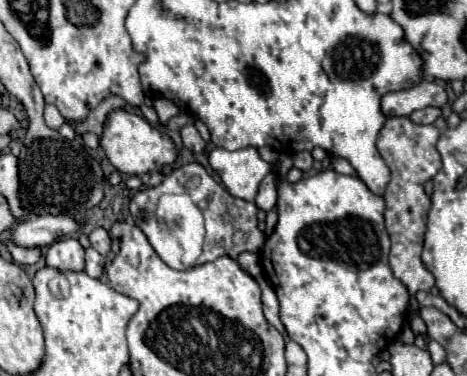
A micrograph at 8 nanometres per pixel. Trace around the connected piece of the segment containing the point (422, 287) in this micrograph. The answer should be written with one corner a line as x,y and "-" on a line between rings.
388,117
378,135
378,151
392,171
392,179
383,195
386,204
385,227
392,241
390,267
394,275
406,285
410,295
416,291
430,291
434,287
434,277
424,267
420,253
430,209
430,197
424,193
424,183
430,181
442,167
440,153
436,151
438,137
440,131
434,125
418,125
410,121
410,117

